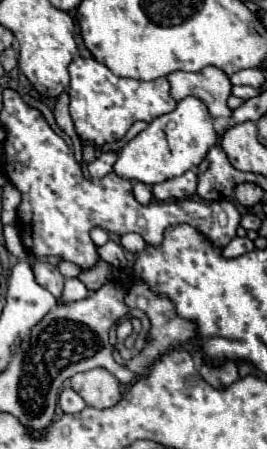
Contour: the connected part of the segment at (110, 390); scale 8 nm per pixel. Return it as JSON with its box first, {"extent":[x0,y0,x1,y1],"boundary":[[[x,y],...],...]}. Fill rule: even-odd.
{"extent":[71,369,121,407],"boundary":[[[91,369],[71,377],[71,387],[91,407],[113,407],[121,399],[119,381],[107,369]]]}

